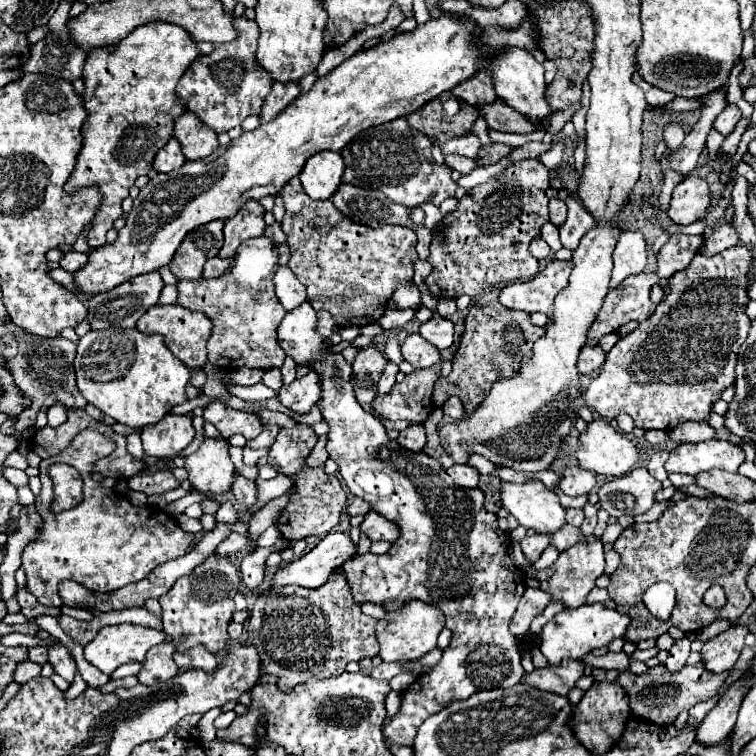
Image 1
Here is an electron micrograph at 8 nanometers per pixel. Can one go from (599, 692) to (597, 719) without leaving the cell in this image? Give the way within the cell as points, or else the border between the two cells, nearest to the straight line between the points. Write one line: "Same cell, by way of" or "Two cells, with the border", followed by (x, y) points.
Same cell, by way of (598, 706)

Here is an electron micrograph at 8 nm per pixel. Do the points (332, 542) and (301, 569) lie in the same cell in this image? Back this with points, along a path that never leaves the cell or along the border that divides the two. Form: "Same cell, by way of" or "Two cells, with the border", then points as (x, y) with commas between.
Same cell, by way of (315, 556)

